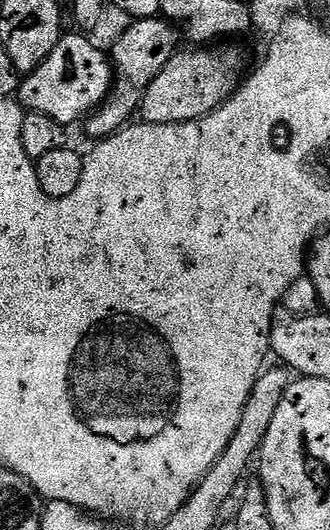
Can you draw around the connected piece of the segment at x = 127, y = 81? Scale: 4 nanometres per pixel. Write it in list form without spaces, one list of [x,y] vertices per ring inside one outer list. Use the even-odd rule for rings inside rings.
[[[159,16],[147,17],[144,20],[133,20],[132,25],[125,31],[110,50],[110,60],[113,65],[113,74],[115,81],[113,82],[112,91],[108,94],[104,104],[95,110],[86,120],[86,131],[92,136],[92,139],[103,139],[111,136],[115,132],[119,132],[139,110],[140,101],[143,97],[143,91],[155,79],[158,71],[169,62],[169,59],[179,50],[177,28],[167,20],[161,19]]]

